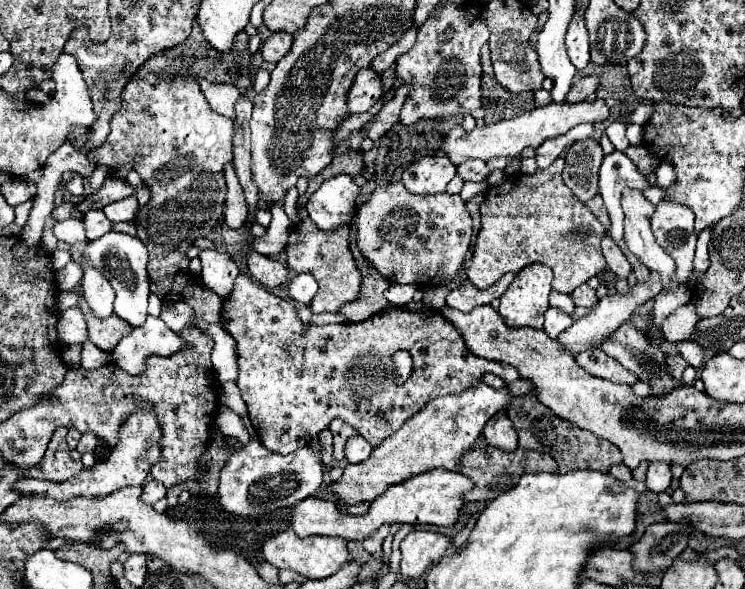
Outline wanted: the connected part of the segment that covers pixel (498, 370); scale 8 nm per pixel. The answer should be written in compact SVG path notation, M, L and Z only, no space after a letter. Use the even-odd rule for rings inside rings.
M245 273L235 279L231 295L223 301L221 325L237 343L237 387L241 389L243 401L247 403L253 429L259 441L269 451L281 455L307 445L313 435L329 427L333 417L349 419L359 435L365 437L373 447L377 447L419 409L423 409L425 403L441 395L465 391L465 387L479 383L483 373L495 373L503 381L519 379L519 371L515 371L515 367L471 355L467 347L463 347L463 341L459 341L459 337L455 335L451 323L445 323L445 319L435 309L427 309L425 313L407 313L405 309L397 307L377 313L361 323L305 327L297 317L297 309L293 307L293 303L287 303L285 299L269 293L265 287L259 287ZM401 349L411 353L413 373L403 385L397 386L391 383L391 355Z

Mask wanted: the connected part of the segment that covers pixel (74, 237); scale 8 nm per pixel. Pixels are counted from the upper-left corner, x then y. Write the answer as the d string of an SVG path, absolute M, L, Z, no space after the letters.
M57 221L53 227L51 227L53 235L59 239L59 241L65 241L65 243L75 243L75 241L81 241L85 239L85 231L83 231L83 223L81 221Z

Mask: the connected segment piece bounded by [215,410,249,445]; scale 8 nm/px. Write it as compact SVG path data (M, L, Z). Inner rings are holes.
M229 410L217 415L215 424L224 435L228 431L227 435L237 437L243 445L249 441L249 435L247 435L248 431L243 425L240 417L234 411ZM231 431L234 431L234 433L230 433Z

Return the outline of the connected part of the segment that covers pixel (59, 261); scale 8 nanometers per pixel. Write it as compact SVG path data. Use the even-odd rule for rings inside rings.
M55 251L55 253L51 255L51 269L57 273L57 271L61 271L69 261L71 261L69 251Z

